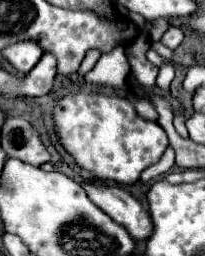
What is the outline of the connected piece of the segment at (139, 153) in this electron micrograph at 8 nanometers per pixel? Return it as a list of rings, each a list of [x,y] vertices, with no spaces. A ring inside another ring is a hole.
[[[73,94],[63,98],[53,112],[63,146],[79,166],[91,170],[95,178],[119,184],[135,184],[141,172],[157,164],[169,146],[165,130],[157,122],[147,122],[135,114],[125,96]]]

